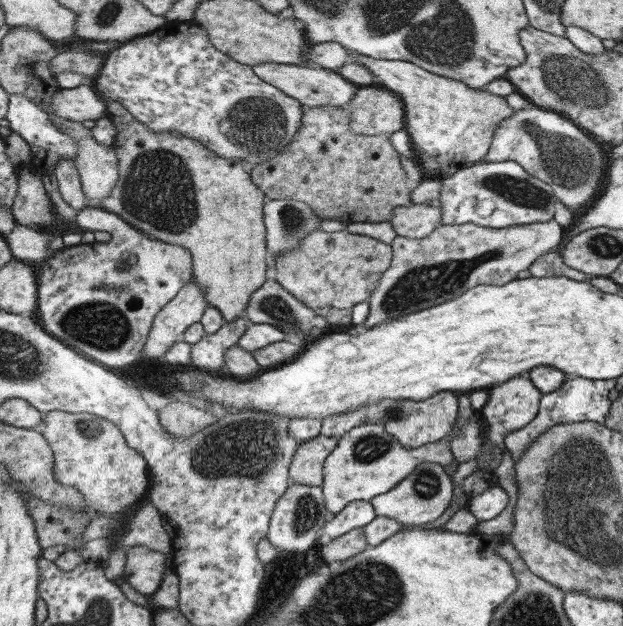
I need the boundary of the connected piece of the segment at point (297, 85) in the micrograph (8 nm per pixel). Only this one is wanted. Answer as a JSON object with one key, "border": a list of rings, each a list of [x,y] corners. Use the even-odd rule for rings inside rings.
{"border":[[[262,63],[252,66],[252,71],[263,82],[270,84],[299,102],[301,106],[344,106],[351,100],[357,86],[341,78],[333,70],[276,63]]]}

